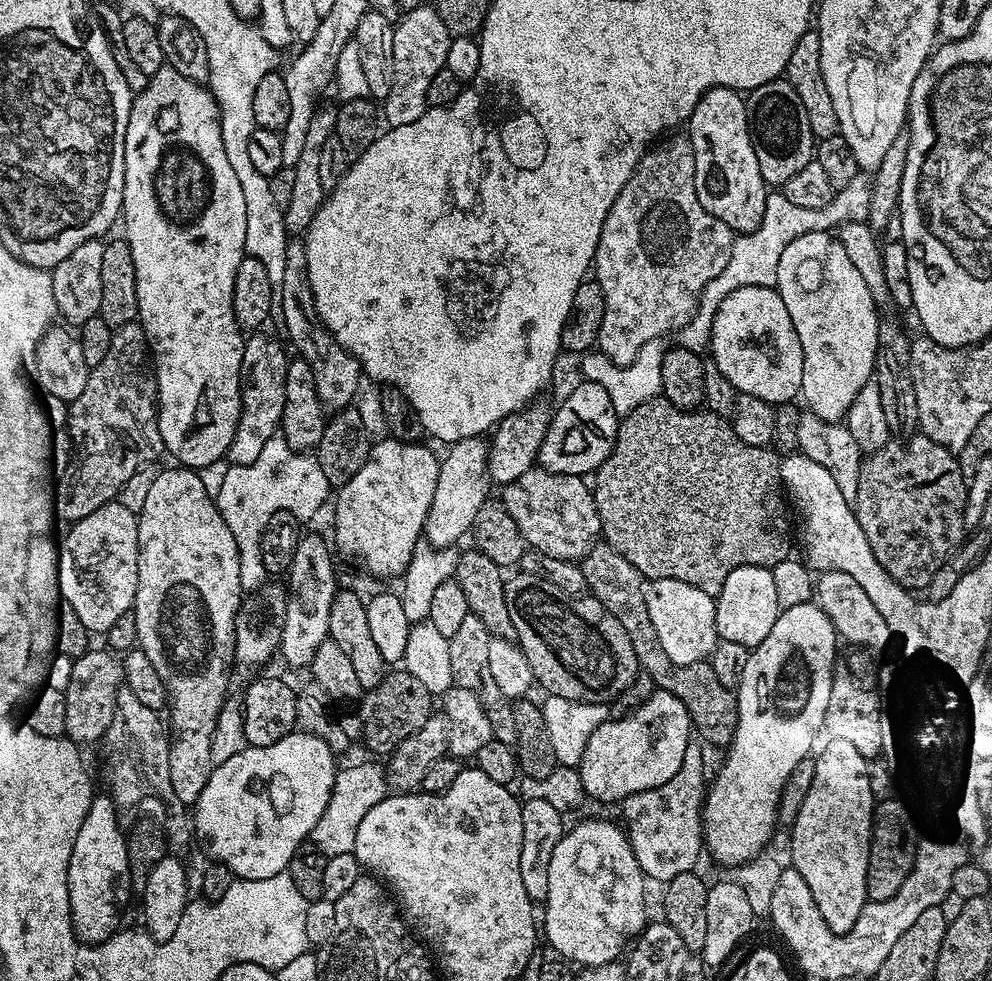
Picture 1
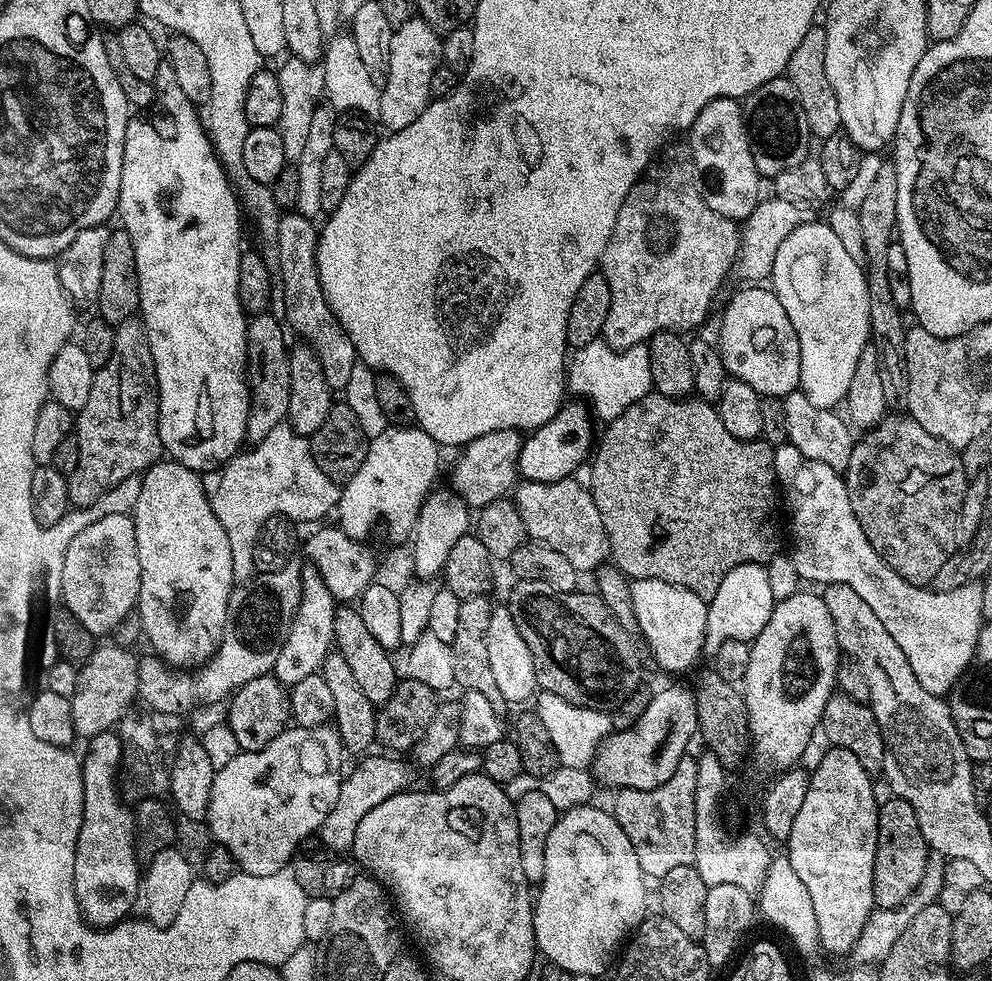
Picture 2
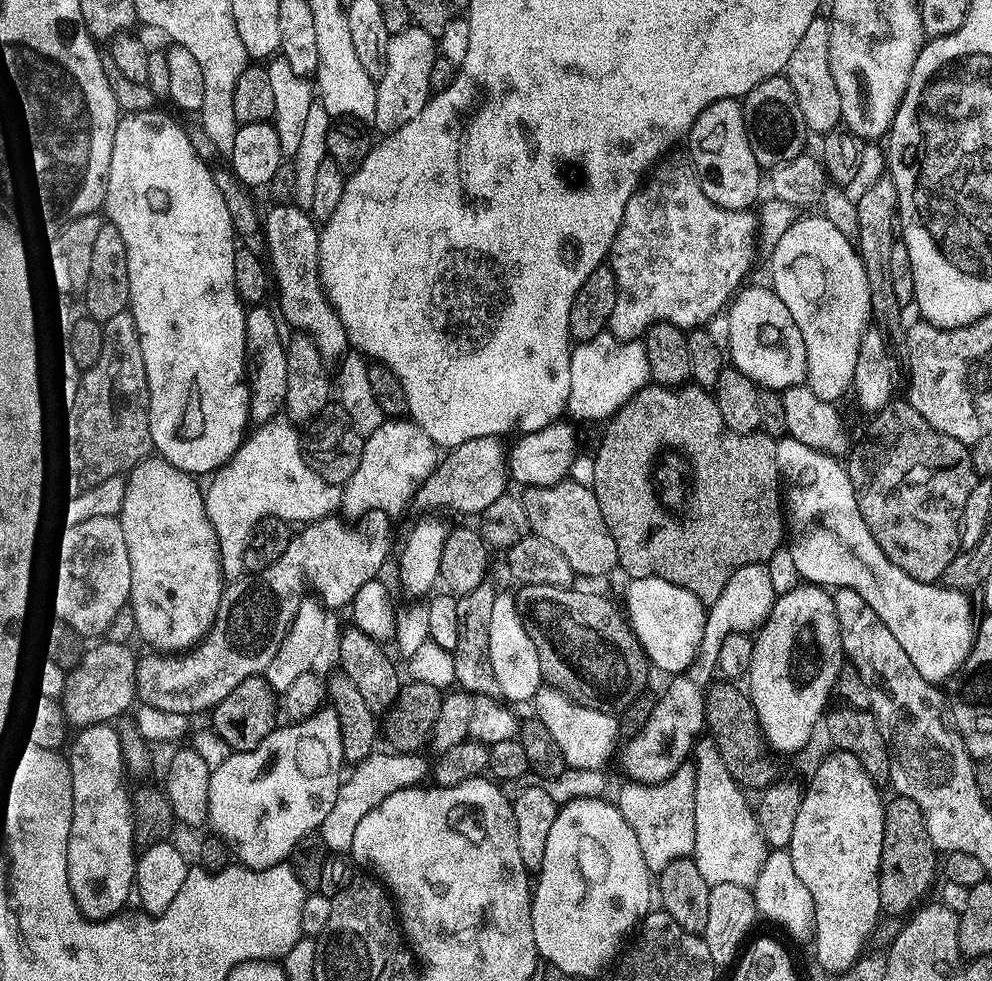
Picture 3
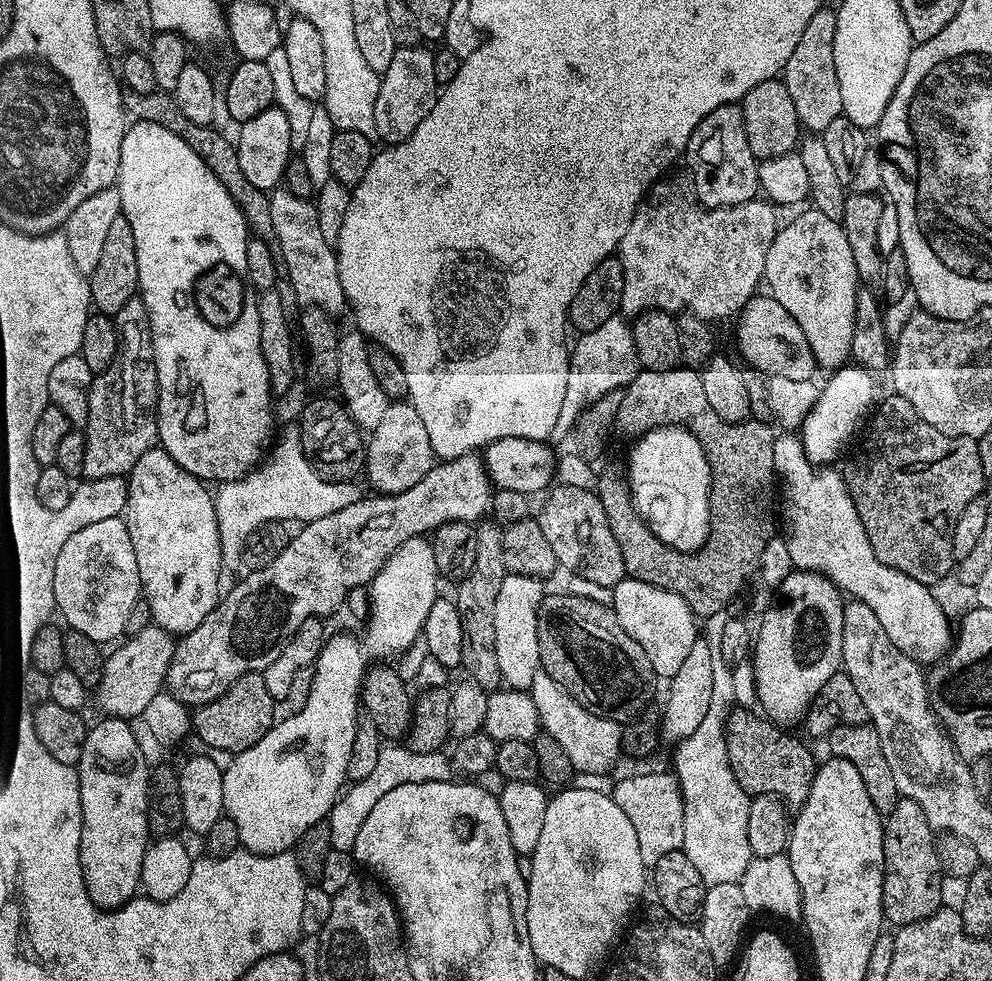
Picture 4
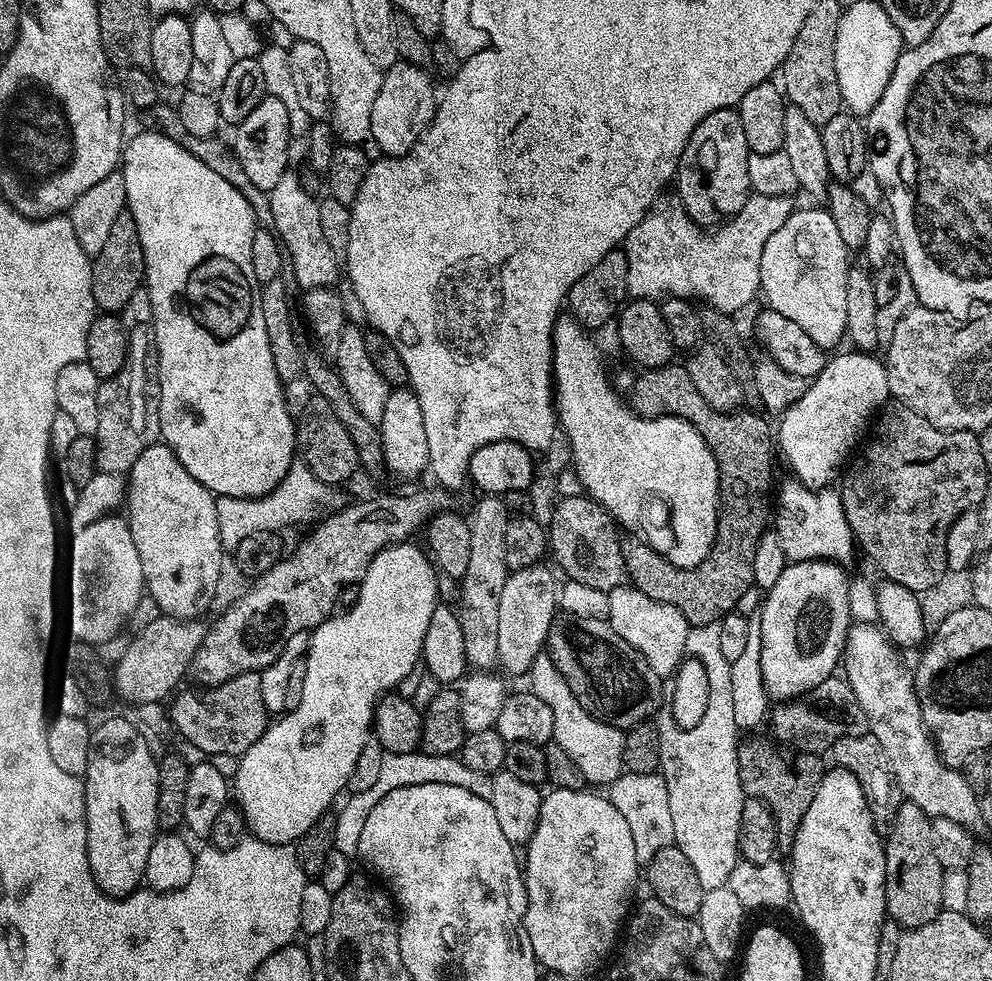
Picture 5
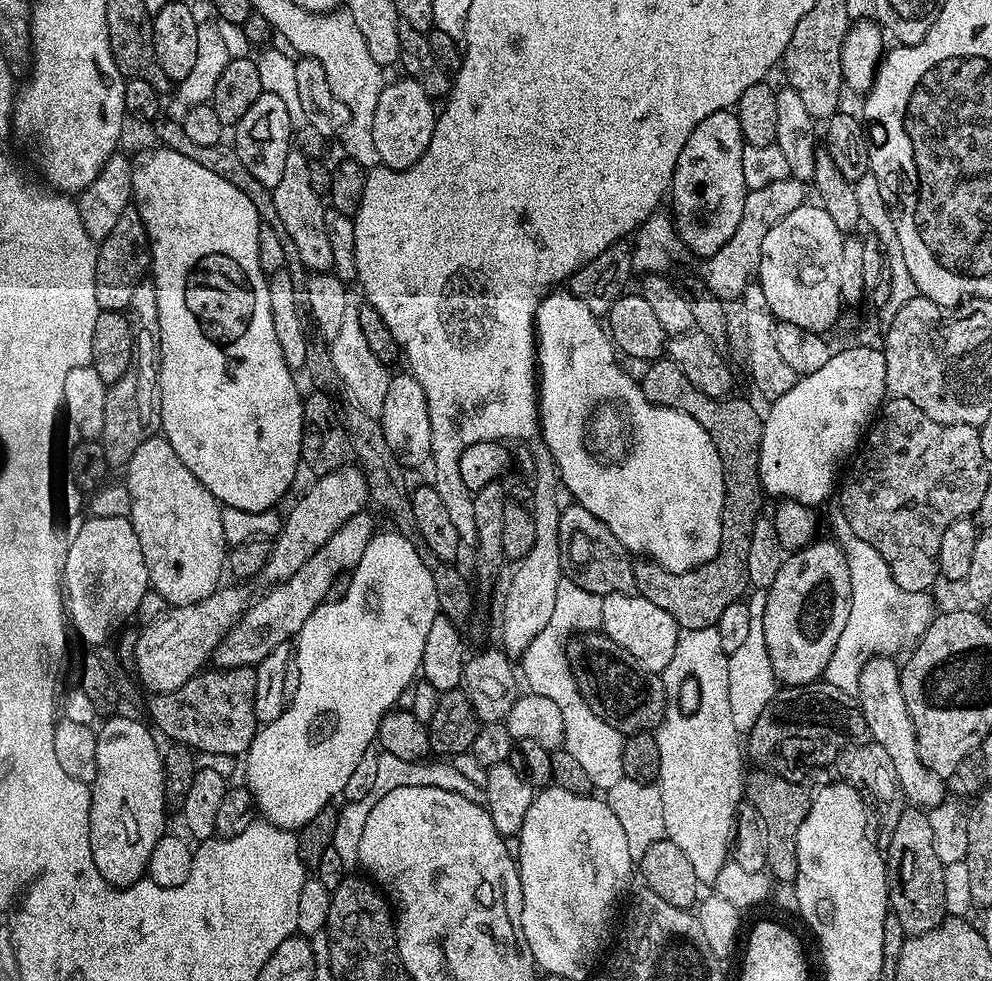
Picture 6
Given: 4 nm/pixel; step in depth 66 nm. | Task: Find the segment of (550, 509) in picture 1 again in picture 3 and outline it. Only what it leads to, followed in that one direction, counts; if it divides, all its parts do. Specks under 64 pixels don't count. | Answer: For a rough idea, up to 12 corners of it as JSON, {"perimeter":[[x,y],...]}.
{"perimeter":[[587,483],[529,487],[528,527],[580,576],[618,568]]}

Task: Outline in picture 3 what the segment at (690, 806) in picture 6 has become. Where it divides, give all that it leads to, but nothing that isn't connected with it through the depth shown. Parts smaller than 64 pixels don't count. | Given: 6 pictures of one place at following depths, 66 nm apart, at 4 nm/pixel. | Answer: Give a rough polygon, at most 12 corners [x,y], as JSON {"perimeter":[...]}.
{"perimeter":[[697,739],[694,850],[752,886],[770,851],[715,740]]}

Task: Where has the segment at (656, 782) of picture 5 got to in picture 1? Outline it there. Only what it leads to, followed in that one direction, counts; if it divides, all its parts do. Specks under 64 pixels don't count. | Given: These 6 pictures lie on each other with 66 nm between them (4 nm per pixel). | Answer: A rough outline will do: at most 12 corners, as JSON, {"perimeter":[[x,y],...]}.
{"perimeter":[[704,752],[622,801],[649,881],[696,872],[705,851]]}

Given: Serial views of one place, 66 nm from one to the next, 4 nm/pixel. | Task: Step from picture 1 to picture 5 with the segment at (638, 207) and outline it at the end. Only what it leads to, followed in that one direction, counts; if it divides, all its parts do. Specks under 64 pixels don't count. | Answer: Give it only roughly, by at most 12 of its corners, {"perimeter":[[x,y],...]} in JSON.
{"perimeter":[[661,194],[622,245],[629,297],[736,314],[792,196],[705,230]]}

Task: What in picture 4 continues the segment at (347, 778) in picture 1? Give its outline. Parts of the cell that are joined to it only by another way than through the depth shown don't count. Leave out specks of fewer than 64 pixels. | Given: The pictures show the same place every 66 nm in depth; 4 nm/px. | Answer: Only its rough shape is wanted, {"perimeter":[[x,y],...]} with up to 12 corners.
{"perimeter":[[384,746],[330,813],[332,847],[351,852],[382,794],[454,776],[443,751]]}

